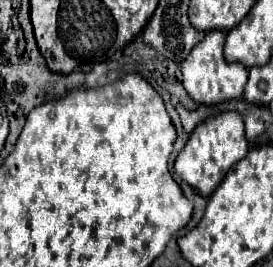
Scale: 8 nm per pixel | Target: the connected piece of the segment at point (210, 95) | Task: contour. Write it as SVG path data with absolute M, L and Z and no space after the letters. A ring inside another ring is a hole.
M212 31L206 33L204 39L196 45L196 49L192 49L192 53L188 53L188 57L182 63L182 83L184 89L190 93L190 97L196 103L202 105L218 105L224 101L232 101L242 97L244 93L244 85L246 85L246 77L248 77L248 69L240 63L226 63L222 57L222 47L224 47L224 33L222 31Z

